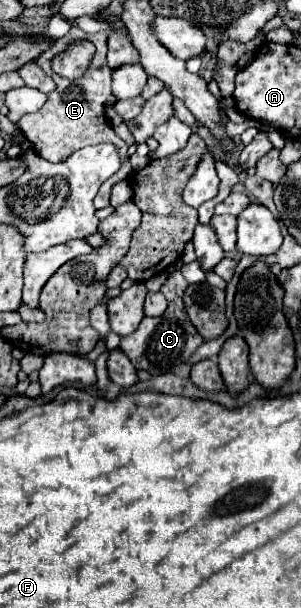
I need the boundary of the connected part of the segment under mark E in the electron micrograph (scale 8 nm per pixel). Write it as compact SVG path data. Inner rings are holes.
M73 27L65 37L57 39L47 51L43 51L37 59L37 65L47 73L51 75L53 79L57 79L57 89L53 93L47 95L47 103L35 111L35 113L27 113L19 119L19 129L23 131L23 135L31 141L35 153L43 155L43 159L51 161L51 163L59 163L59 161L65 161L69 155L73 155L75 151L88 146L95 145L95 143L113 143L117 145L119 149L119 157L121 160L121 169L117 173L113 174L113 177L109 177L99 188L97 195L94 198L94 206L97 209L101 207L107 207L110 205L109 195L111 195L111 187L123 179L127 179L127 175L131 173L131 163L129 155L127 154L128 145L117 137L115 131L111 129L111 125L107 123L105 119L105 107L109 103L109 99L113 97L113 91L111 91L111 69L107 65L107 31L99 31L95 35L91 33L85 33L77 27ZM73 39L89 39L95 43L97 51L95 51L95 57L91 61L91 67L89 71L77 79L77 81L61 81L59 77L53 75L53 71L49 69L51 67L51 59L53 55L61 53L65 49L65 45ZM61 85L65 85L65 89L61 91Z

